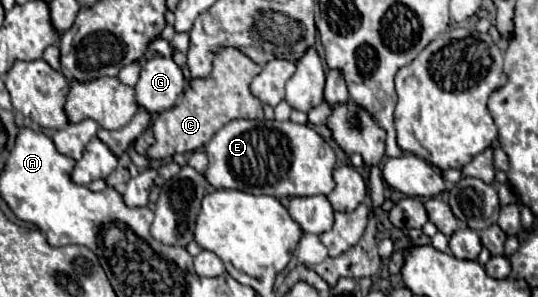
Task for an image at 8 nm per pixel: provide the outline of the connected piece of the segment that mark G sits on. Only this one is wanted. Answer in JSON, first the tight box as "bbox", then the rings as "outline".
{"bbox":[136,56,184,112],"outline":[[[156,56],[142,64],[140,78],[136,82],[136,102],[152,112],[164,112],[174,106],[184,90],[182,70],[172,58]]]}

